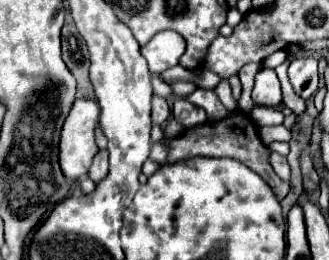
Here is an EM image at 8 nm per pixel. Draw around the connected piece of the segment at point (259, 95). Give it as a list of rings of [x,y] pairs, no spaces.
[[[264,67],[258,71],[252,99],[256,105],[264,105],[264,107],[278,107],[282,103],[282,89],[274,69]]]

